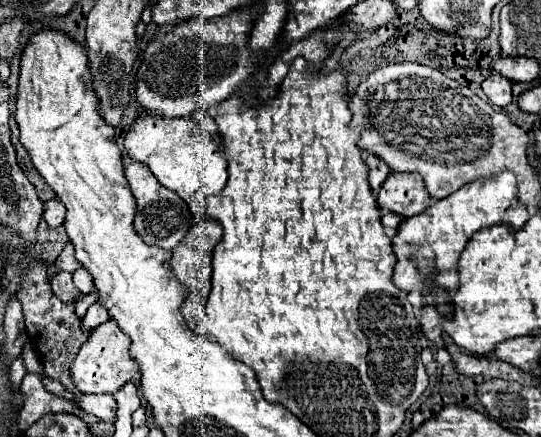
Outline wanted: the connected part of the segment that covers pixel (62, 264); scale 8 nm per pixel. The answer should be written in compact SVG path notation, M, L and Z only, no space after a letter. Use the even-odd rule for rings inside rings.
M67 242L67 246L61 250L61 254L59 254L59 258L55 260L55 264L49 268L49 278L51 278L57 270L75 272L77 268L81 268L81 264L79 264L77 258L73 256L73 246L71 246L71 242Z

